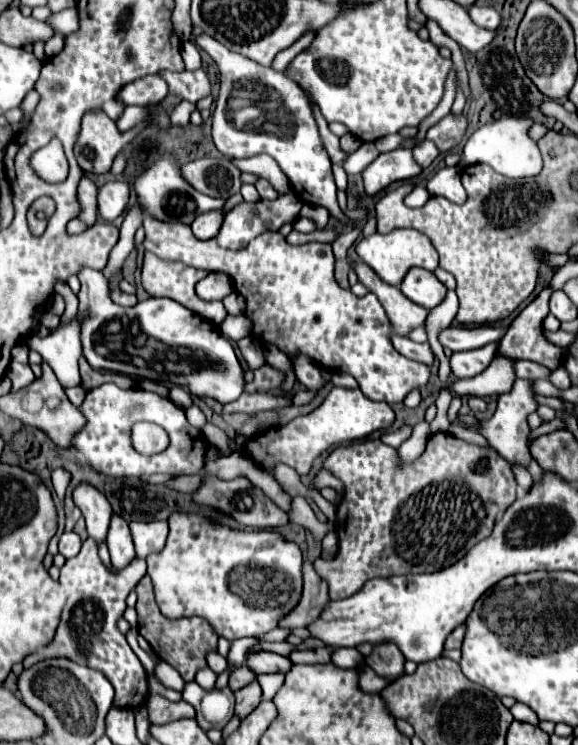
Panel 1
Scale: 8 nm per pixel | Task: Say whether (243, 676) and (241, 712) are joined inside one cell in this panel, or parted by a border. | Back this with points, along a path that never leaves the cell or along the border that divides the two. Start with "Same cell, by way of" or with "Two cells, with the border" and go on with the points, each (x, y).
Two cells, with the border (234, 692), (238, 691), (239, 689), (242, 689), (243, 687), (246, 687), (247, 685), (249, 685), (249, 683), (252, 683), (254, 680), (256, 680)

